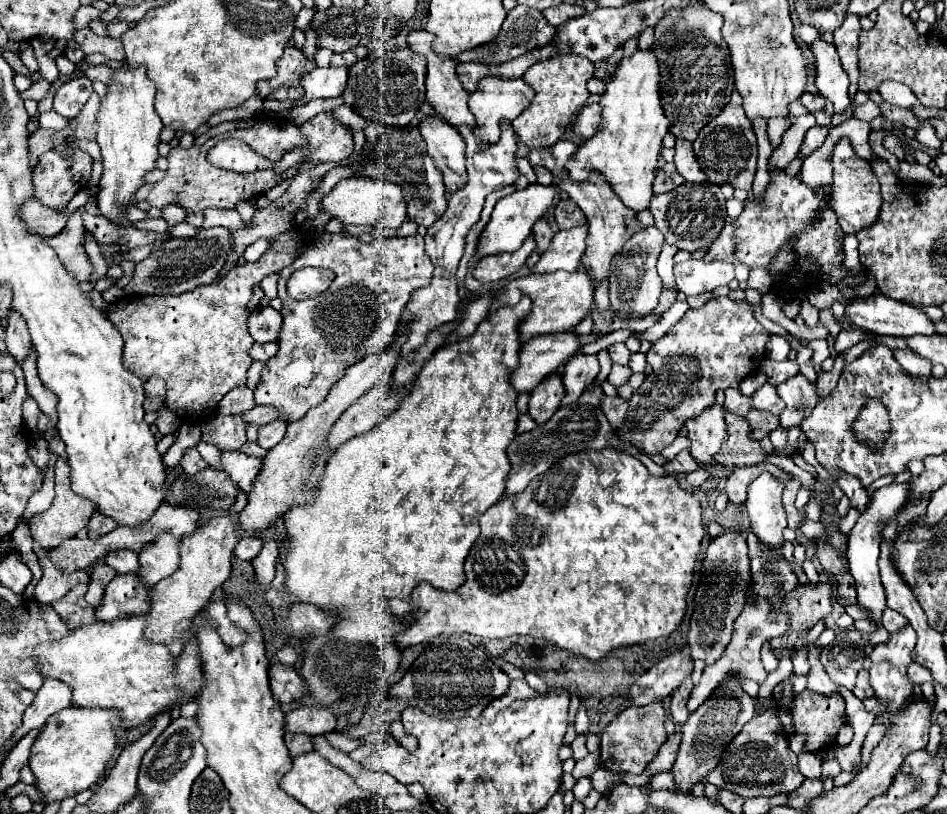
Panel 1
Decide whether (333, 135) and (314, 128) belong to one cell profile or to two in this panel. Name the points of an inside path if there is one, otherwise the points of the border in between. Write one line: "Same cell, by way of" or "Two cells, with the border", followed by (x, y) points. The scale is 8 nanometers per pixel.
Same cell, by way of (323, 137)

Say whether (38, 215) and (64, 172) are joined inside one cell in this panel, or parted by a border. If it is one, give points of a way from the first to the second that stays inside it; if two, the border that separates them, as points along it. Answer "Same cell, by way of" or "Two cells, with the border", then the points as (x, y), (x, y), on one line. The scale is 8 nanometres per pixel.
Two cells, with the border (34, 198), (38, 199), (44, 206), (62, 210), (79, 191), (85, 190), (88, 187)

